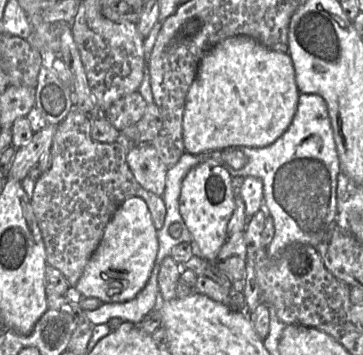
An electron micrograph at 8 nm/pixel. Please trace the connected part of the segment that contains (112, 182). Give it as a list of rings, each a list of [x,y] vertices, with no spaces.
[[[72,108],[56,126],[52,143],[51,167],[35,181],[31,204],[45,244],[46,262],[59,270],[72,287],[75,287],[89,258],[99,245],[105,226],[125,200],[131,197],[143,199],[148,206],[156,230],[159,231],[164,224],[166,208],[162,197],[144,189],[127,164],[126,156],[130,146],[129,142],[122,139],[112,143],[94,140],[91,137],[90,117],[77,108]]]

